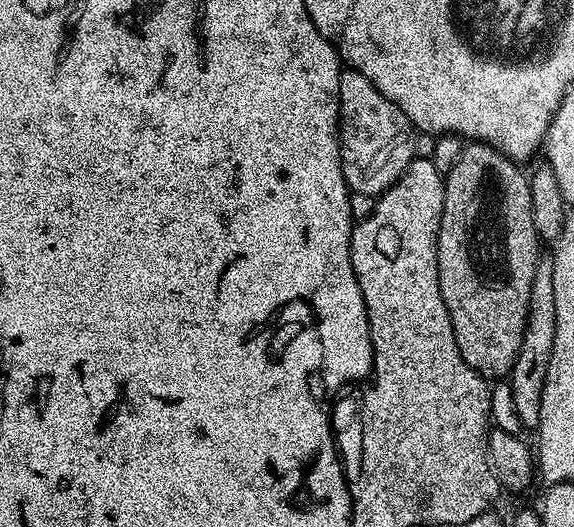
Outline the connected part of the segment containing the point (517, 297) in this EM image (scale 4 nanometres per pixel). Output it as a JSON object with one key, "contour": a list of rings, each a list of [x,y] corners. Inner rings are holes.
{"contour":[[[466,143],[462,146],[462,153],[456,159],[455,166],[444,174],[446,190],[444,191],[444,211],[440,219],[438,232],[438,278],[440,279],[440,295],[448,307],[450,322],[456,335],[456,343],[460,347],[460,355],[464,355],[464,363],[472,367],[482,377],[487,379],[502,379],[509,374],[511,367],[516,363],[516,355],[522,346],[522,332],[526,329],[526,320],[530,310],[530,296],[532,295],[532,279],[536,275],[538,258],[540,256],[540,238],[536,231],[536,223],[532,219],[532,195],[527,174],[521,173],[519,166],[496,151],[490,145]]]}

